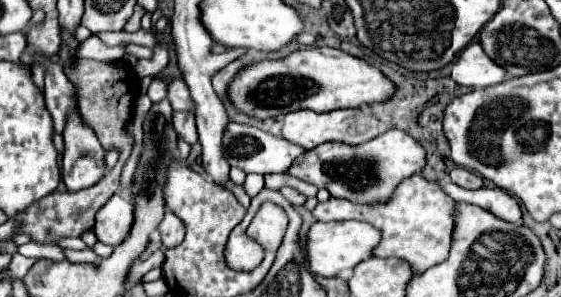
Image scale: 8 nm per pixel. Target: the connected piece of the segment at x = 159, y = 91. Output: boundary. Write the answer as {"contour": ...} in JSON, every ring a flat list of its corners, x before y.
{"contour":[[155,78,151,82,151,86,147,88,147,96,151,98,151,102,161,102,165,98,165,84,169,84,169,80,165,78]]}

